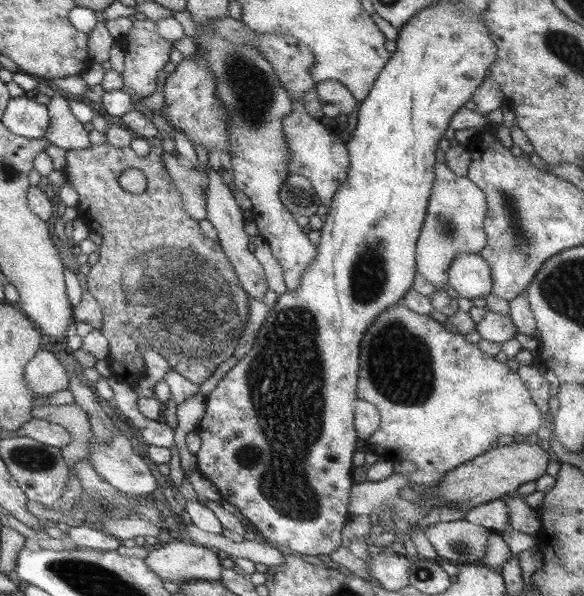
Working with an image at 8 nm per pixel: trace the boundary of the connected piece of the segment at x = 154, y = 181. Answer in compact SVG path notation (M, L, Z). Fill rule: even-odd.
M104 142L102 145L92 145L89 149L70 151L68 155L68 167L66 167L65 172L67 182L72 184L72 188L78 194L78 205L76 205L77 217L81 217L89 229L102 236L102 244L98 246L100 250L99 260L86 276L86 281L88 293L96 298L96 301L102 308L102 327L100 327L100 332L108 340L109 357L107 358L107 362L112 371L112 377L119 381L119 383L126 383L133 388L146 375L145 362L140 351L137 349L138 343L142 342L146 346L151 346L153 351L160 354L171 369L180 373L180 375L188 379L191 383L201 386L216 371L216 367L222 361L226 361L226 359L234 356L236 347L239 346L248 323L248 297L246 297L246 289L240 287L240 283L238 283L238 276L236 275L234 265L228 259L226 252L222 251L222 247L218 245L218 242L212 241L212 239L208 239L208 237L202 235L198 220L185 208L183 193L180 192L179 187L172 180L171 173L168 172L167 165L164 164L162 156L163 149L155 149L155 147L151 148L148 156L142 158L130 146L117 149L109 145L108 142ZM130 168L140 169L146 176L147 188L140 195L130 194L130 192L126 192L120 186L119 177L124 173L124 170Z

